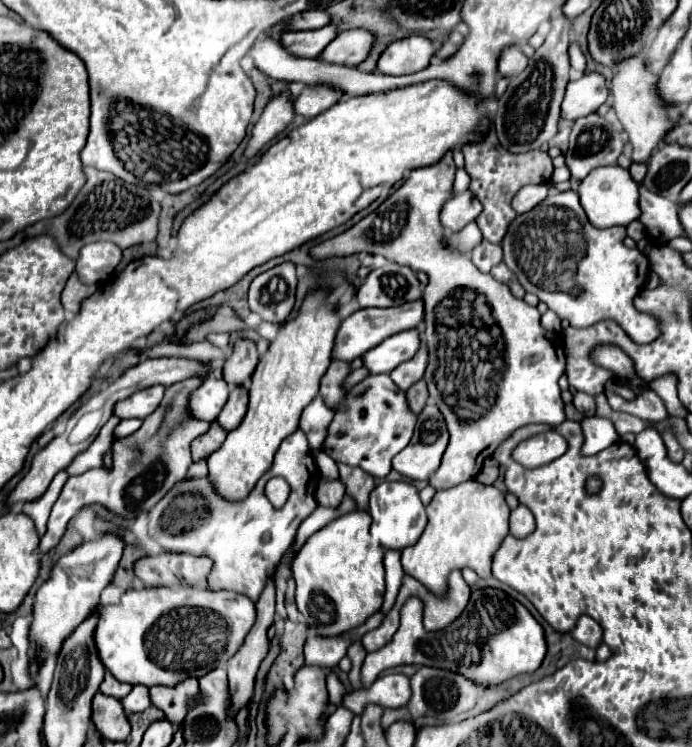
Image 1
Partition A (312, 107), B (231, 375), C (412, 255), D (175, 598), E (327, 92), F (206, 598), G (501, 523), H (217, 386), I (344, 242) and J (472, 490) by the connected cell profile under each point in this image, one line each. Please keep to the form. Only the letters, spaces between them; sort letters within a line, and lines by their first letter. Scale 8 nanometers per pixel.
A E
B
C I
D F
G J
H

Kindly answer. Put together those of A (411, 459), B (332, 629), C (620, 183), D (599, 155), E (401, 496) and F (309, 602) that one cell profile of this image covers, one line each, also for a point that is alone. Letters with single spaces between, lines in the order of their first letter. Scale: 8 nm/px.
A
B F
C
D
E

